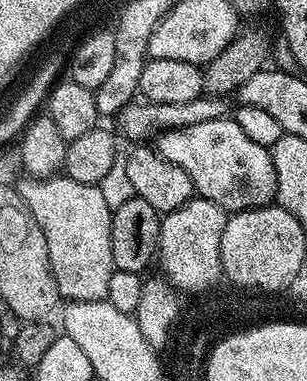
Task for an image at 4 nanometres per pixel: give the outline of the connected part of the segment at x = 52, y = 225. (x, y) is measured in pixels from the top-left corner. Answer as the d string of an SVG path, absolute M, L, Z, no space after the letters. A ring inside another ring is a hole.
M67 176L29 181L22 197L40 223L48 241L48 259L56 273L56 287L65 299L99 302L107 299L112 265L112 211L99 185L82 184Z

